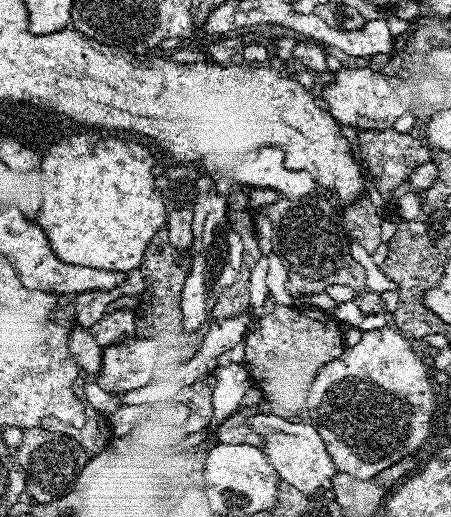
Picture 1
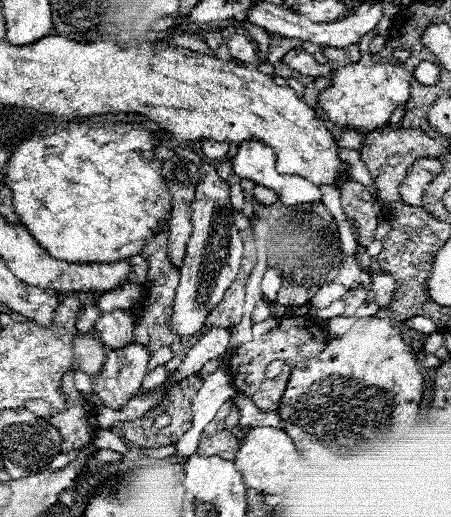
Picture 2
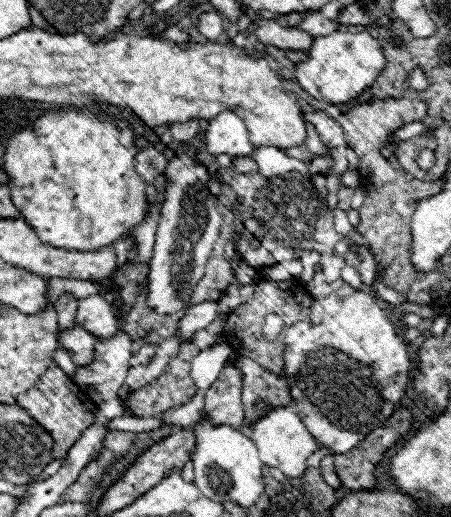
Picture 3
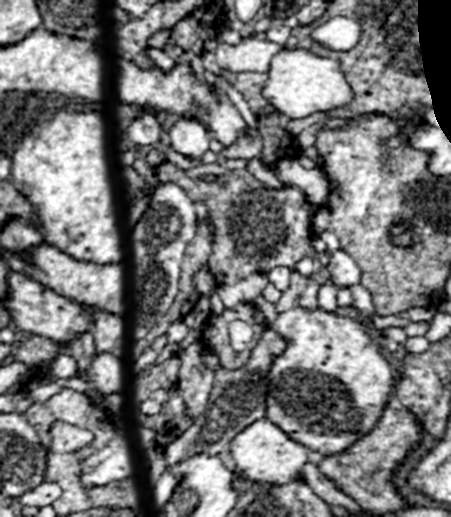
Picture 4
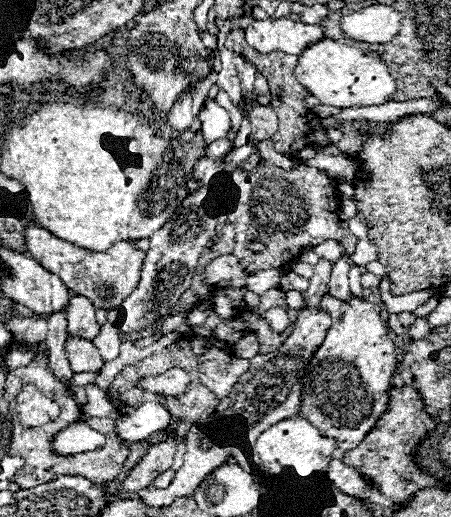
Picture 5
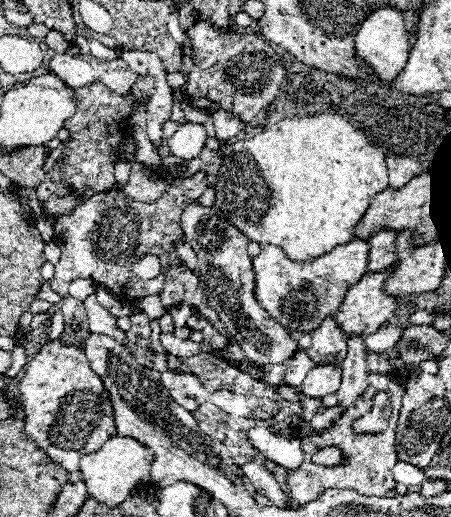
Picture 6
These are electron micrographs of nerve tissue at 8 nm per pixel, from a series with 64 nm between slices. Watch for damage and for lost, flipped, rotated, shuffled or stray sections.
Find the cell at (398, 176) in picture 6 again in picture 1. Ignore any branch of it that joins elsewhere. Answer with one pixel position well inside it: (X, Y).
(19, 159)

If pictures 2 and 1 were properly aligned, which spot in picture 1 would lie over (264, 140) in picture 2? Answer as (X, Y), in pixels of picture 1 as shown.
(272, 138)

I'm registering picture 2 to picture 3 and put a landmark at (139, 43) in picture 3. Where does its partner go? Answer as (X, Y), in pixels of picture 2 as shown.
(169, 53)

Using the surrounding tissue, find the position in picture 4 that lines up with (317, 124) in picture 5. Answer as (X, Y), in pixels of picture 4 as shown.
(294, 140)

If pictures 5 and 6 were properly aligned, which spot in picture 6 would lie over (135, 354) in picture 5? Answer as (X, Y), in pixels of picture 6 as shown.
(268, 377)

